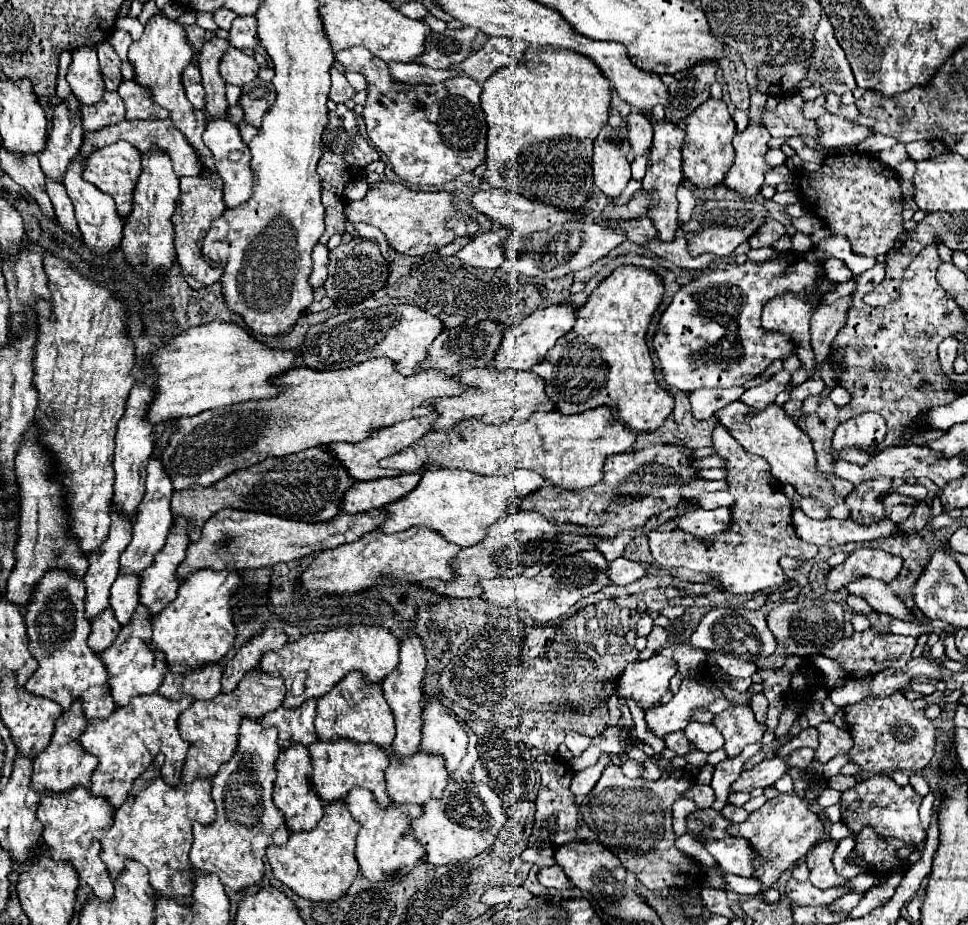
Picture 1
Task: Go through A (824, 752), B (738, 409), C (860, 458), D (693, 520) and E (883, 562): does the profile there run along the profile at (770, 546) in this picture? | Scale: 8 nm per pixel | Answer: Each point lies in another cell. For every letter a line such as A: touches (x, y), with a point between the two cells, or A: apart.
A: apart
B: touches (750, 452)
C: apart
D: touches (715, 534)
E: apart

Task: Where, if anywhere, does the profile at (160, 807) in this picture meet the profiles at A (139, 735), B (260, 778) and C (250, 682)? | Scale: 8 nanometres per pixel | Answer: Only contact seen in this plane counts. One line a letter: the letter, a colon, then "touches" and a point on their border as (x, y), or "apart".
A: touches (143, 772)
B: touches (202, 823)
C: touches (195, 779)

